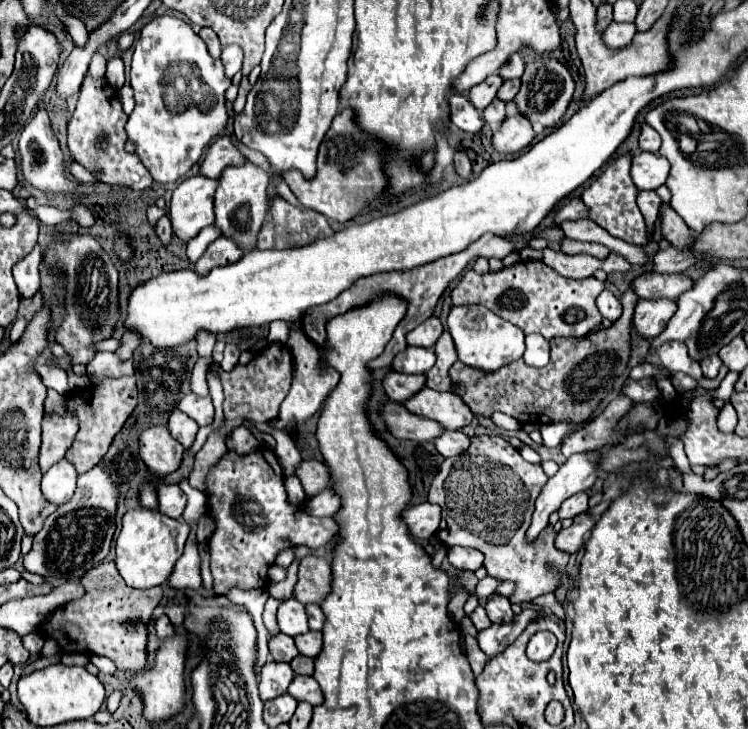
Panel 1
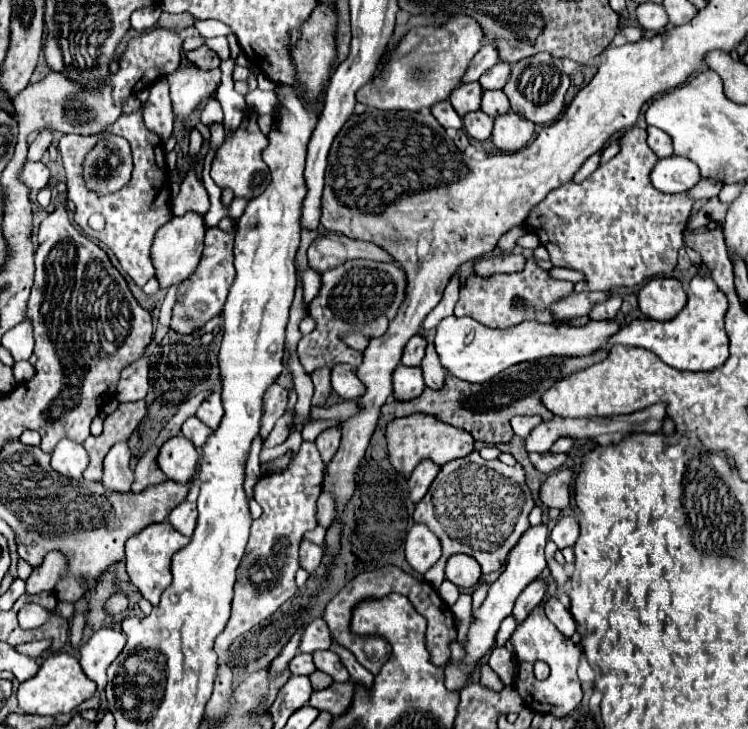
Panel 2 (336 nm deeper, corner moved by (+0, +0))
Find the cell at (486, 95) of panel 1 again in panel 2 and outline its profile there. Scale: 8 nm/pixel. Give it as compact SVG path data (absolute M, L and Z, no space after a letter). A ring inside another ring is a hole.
M471 82L471 84L461 84L457 90L453 90L451 94L451 104L453 108L457 110L459 116L465 116L473 110L479 110L481 108L481 86L479 82Z

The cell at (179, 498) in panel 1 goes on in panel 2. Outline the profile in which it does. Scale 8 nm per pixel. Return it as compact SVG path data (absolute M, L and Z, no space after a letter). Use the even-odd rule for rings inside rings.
M187 500L181 502L177 508L171 510L169 522L183 536L191 536L193 530L195 530L195 522L197 522L197 508L195 508L195 504L191 504Z

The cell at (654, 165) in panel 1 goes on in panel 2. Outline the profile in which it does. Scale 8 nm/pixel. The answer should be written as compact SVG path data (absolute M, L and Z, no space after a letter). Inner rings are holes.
M669 156L657 162L651 174L653 186L663 194L687 192L701 180L699 166L683 156Z

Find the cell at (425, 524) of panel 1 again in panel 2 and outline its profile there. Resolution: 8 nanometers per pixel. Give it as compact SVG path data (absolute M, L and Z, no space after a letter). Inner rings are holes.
M415 524L405 540L405 558L415 572L425 574L441 558L439 538L423 524Z

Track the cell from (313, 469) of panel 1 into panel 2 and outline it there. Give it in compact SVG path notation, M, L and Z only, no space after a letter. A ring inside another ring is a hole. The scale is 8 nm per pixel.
M339 426L327 428L327 430L323 430L323 432L317 436L315 444L317 444L317 448L319 448L321 458L323 458L325 464L329 464L331 458L335 456L335 452L337 452L337 448L339 448L339 442L341 442L341 428L339 428Z

